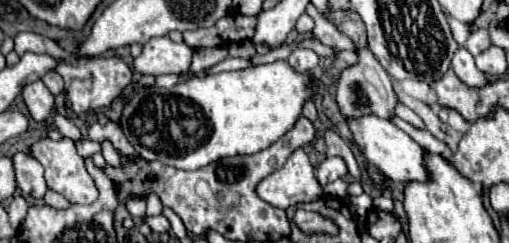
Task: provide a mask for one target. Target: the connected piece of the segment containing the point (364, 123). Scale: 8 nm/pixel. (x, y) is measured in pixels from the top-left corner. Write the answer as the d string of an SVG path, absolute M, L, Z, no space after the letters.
M369 115L369 117L361 117L357 121L349 121L349 129L353 133L355 145L363 151L365 159L371 165L375 165L377 169L381 169L391 181L395 181L395 183L429 181L429 169L425 169L425 159L423 159L425 149L419 143L415 143L405 131L395 127L391 121Z

